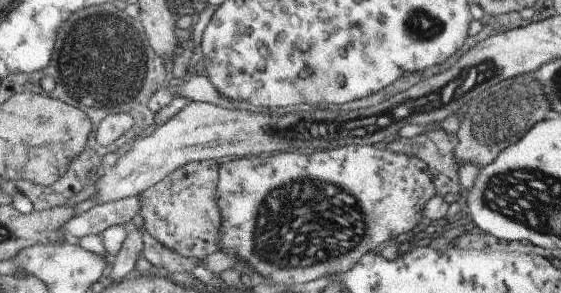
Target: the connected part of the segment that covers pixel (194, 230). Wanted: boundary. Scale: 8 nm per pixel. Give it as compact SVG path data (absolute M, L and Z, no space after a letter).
M209 160L187 164L141 194L140 216L144 228L163 247L194 259L203 259L222 250L223 214L218 196L220 163Z

